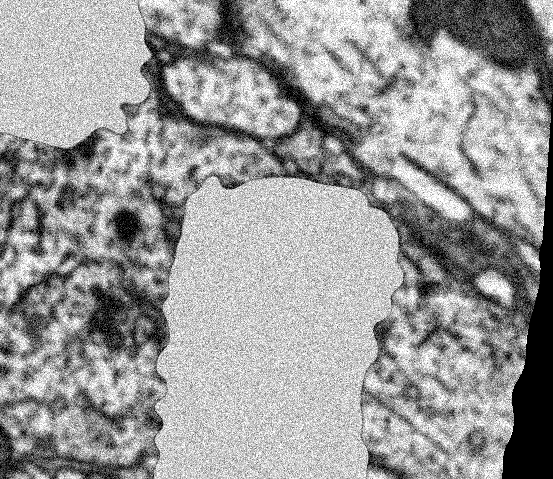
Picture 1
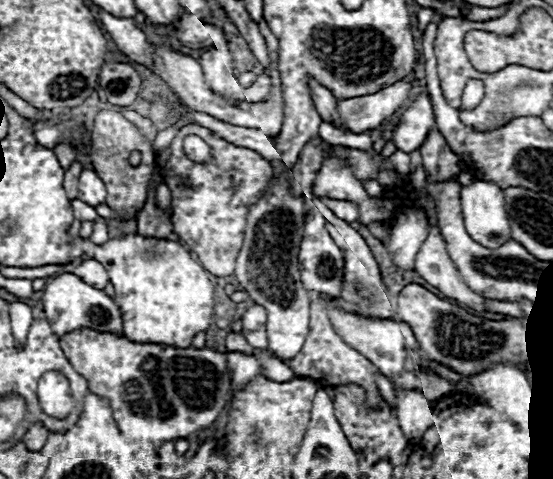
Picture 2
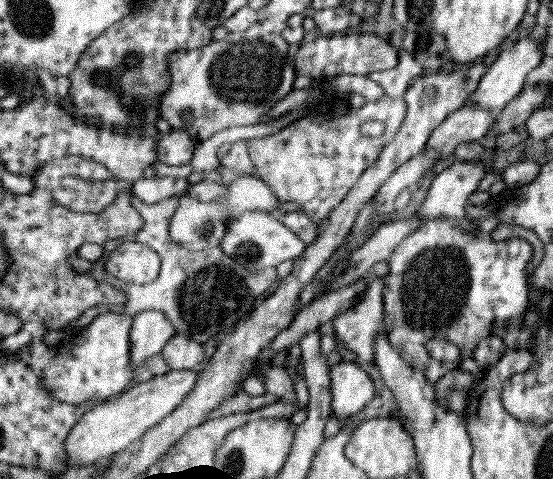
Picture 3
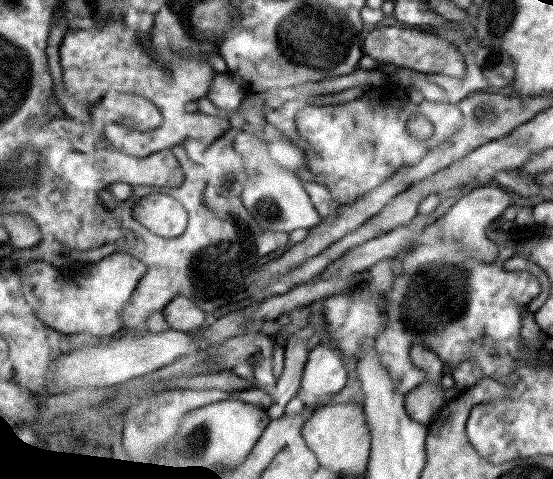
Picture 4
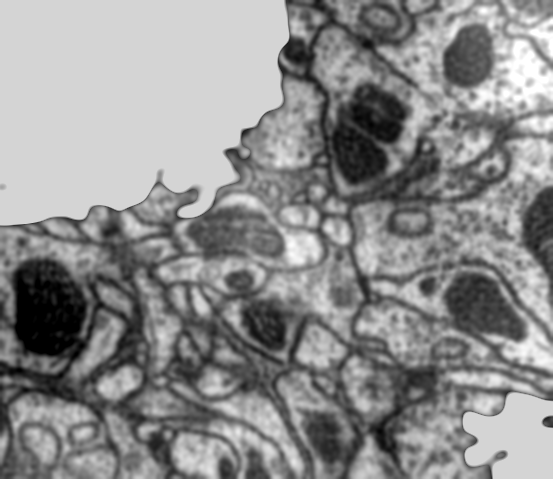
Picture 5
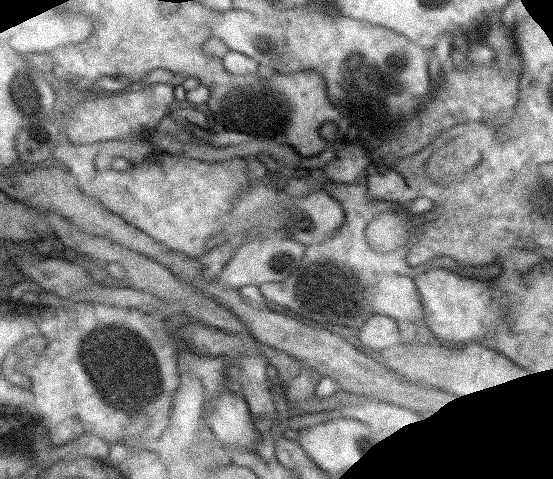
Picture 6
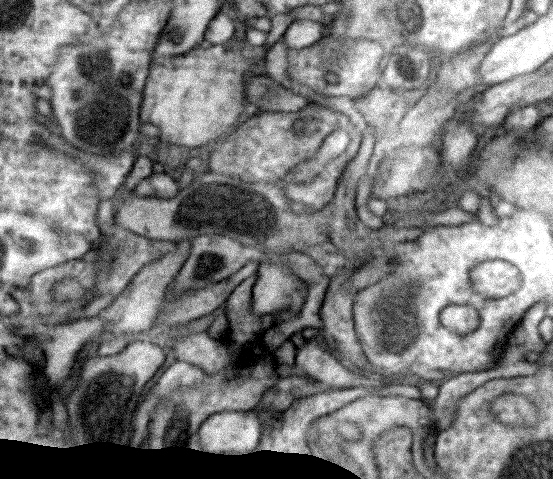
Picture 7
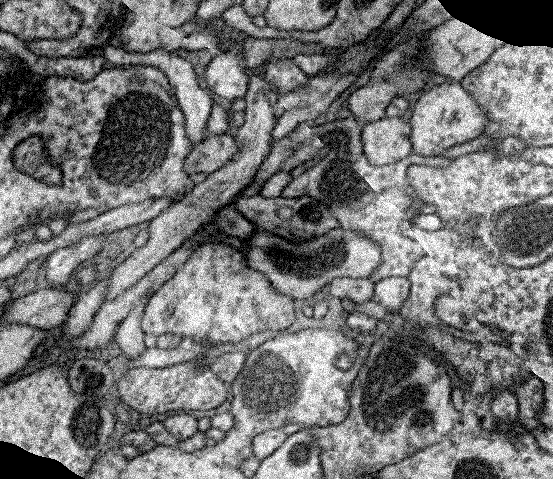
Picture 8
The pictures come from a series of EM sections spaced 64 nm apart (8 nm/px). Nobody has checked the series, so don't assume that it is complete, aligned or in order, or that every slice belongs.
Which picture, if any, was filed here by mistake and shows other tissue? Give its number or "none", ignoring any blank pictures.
1

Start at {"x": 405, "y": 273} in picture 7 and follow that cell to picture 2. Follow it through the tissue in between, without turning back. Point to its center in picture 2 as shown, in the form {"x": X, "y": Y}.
{"x": 356, "y": 52}

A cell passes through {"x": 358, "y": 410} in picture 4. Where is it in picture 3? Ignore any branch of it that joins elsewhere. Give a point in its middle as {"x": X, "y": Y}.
{"x": 381, "y": 447}

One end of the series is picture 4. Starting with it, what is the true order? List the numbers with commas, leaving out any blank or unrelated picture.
4, 3, 6, 8, 5, 2, 7

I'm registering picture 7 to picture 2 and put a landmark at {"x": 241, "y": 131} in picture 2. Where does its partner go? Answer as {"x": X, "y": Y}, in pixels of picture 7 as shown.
{"x": 351, "y": 186}

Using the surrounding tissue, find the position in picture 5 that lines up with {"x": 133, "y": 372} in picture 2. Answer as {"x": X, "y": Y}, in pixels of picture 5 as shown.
{"x": 354, "y": 96}

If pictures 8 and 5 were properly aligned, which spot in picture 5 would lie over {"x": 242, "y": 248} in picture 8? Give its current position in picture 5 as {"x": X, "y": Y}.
{"x": 181, "y": 227}

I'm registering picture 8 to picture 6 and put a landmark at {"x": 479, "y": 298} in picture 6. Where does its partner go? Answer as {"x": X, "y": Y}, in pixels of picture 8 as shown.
{"x": 472, "y": 120}

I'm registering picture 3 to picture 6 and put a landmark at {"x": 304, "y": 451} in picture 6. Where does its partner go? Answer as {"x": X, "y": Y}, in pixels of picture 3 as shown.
{"x": 295, "y": 436}

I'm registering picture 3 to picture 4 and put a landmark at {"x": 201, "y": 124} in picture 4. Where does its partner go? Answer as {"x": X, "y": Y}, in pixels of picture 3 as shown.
{"x": 161, "y": 187}

